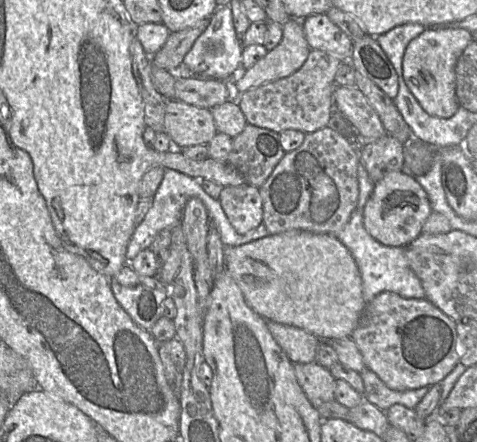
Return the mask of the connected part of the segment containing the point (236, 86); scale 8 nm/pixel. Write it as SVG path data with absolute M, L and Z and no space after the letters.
M291 18L282 27L280 43L251 68L234 77L232 89L240 95L249 89L273 82L298 71L311 48L306 40L302 21Z

